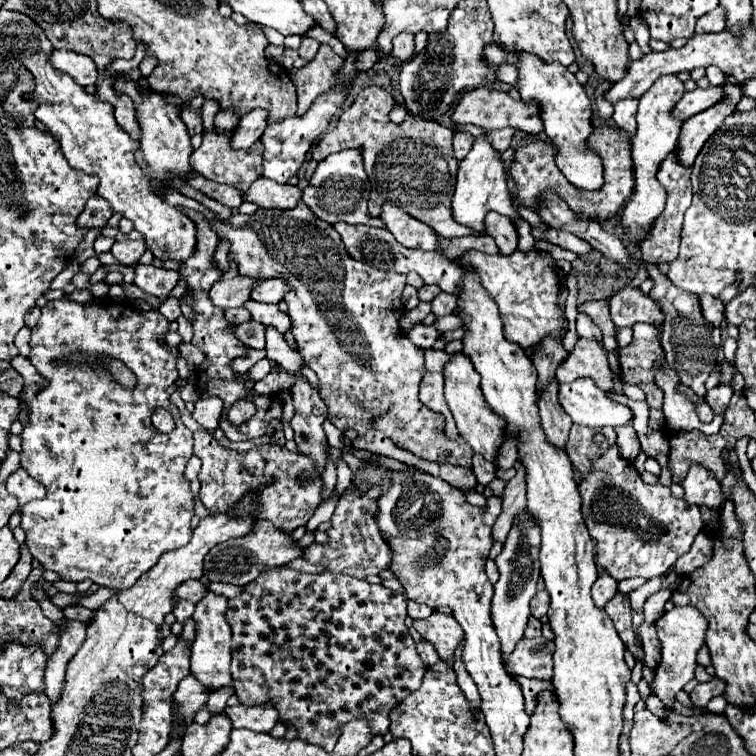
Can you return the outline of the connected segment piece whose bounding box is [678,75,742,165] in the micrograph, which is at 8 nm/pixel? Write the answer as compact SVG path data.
M724 75L726 83L720 85L724 97L712 105L712 109L698 113L682 123L682 133L678 137L678 153L684 165L692 165L696 155L700 153L706 139L724 123L724 119L736 109L738 101L742 99L742 83L734 81L730 75Z

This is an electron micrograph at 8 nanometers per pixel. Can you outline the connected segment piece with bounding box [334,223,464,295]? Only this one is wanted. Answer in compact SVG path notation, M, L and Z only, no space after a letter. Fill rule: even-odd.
M336 223L334 229L340 233L346 251L350 253L352 259L364 261L374 269L384 269L384 271L394 271L394 273L410 273L416 271L424 283L434 283L438 285L442 291L446 293L460 293L460 281L464 271L452 263L450 259L446 259L440 251L420 251L420 249L408 249L404 245L400 245L392 233L388 229L378 229L378 227L366 227L366 225L348 225L348 223Z

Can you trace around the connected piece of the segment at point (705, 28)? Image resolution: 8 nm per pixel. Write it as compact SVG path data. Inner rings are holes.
M716 7L712 13L706 13L704 17L698 19L696 23L696 35L704 35L704 33L722 33L726 29L724 25L724 9Z

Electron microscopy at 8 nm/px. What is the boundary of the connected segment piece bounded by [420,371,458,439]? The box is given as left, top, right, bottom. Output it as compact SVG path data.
M426 371L420 383L420 401L432 411L440 411L446 417L446 433L448 437L456 437L456 425L452 421L452 413L444 401L444 377L442 373Z

